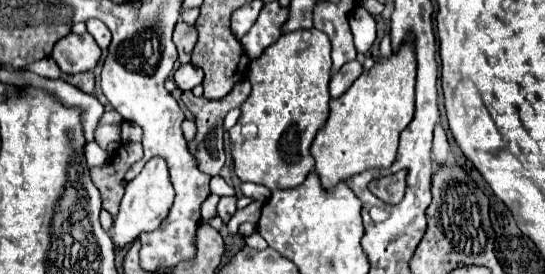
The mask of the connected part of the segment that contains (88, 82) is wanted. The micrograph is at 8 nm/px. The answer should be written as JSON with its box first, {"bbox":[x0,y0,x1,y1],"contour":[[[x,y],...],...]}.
{"bbox":[62,71,94,93],"contour":[[[86,71],[86,73],[78,73],[78,75],[62,75],[64,81],[68,81],[70,85],[82,89],[84,93],[94,93],[94,73]]]}

